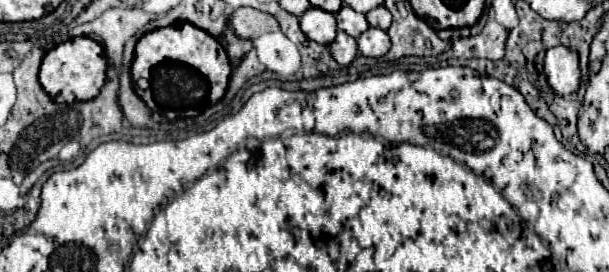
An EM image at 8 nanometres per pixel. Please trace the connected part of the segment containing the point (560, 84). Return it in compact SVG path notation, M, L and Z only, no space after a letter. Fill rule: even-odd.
M567 46L549 48L545 56L545 76L557 96L565 98L575 94L581 86L579 54Z

